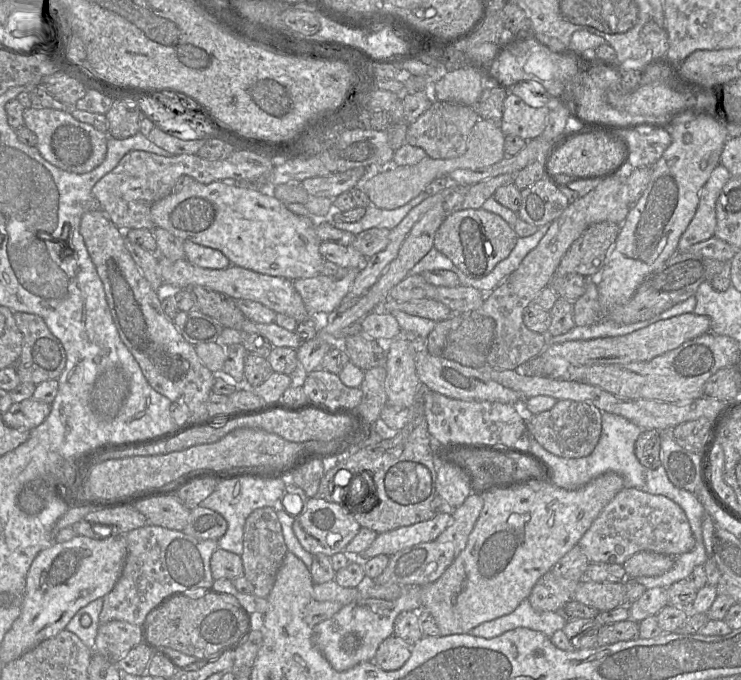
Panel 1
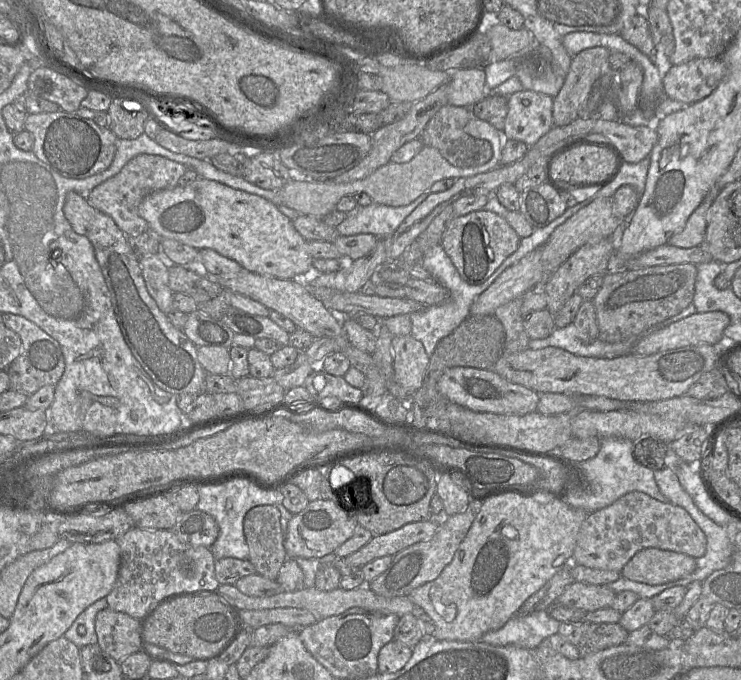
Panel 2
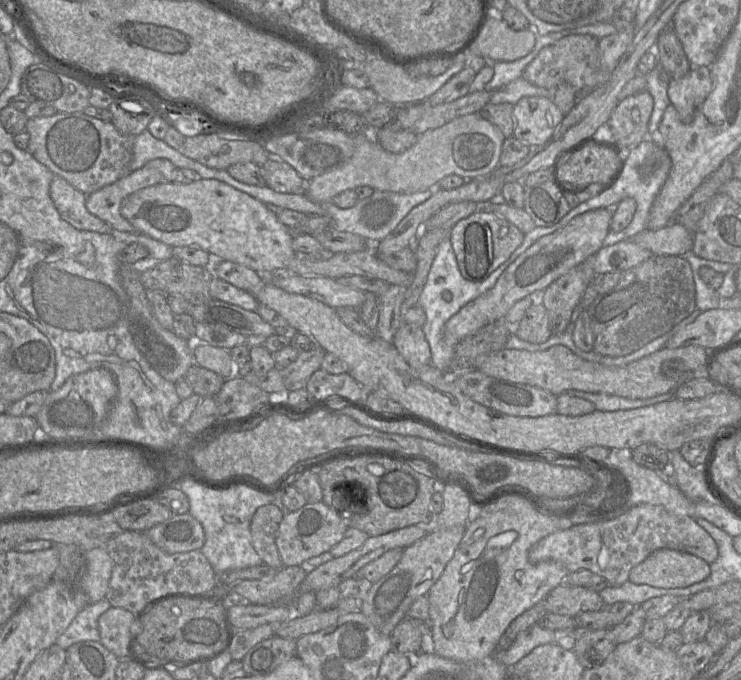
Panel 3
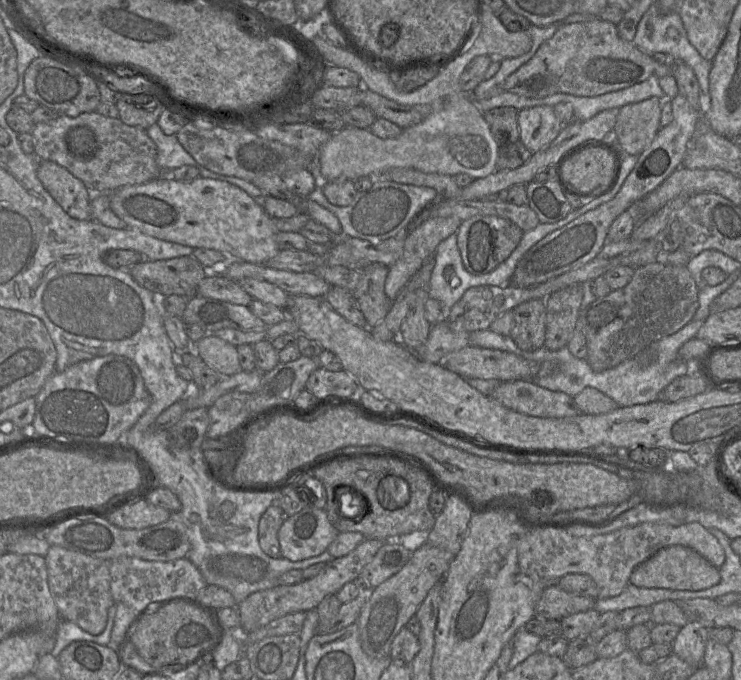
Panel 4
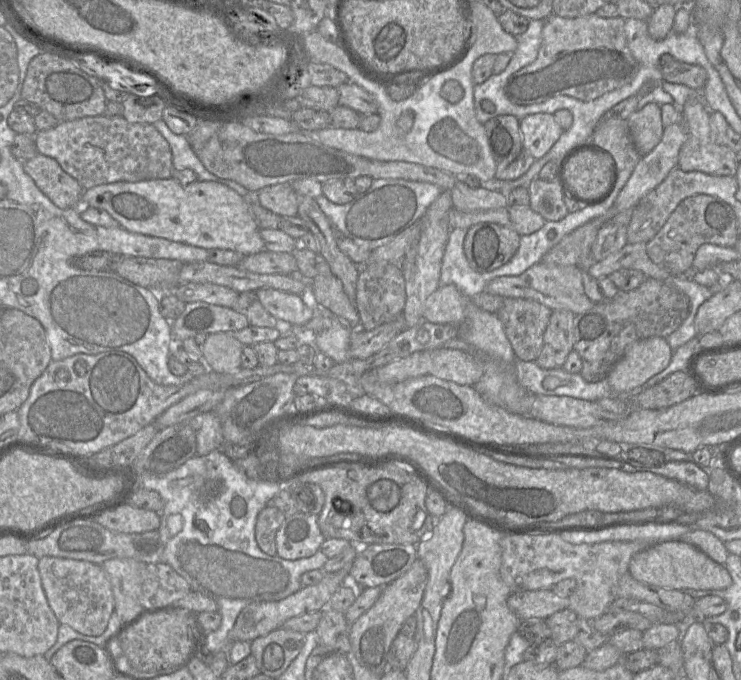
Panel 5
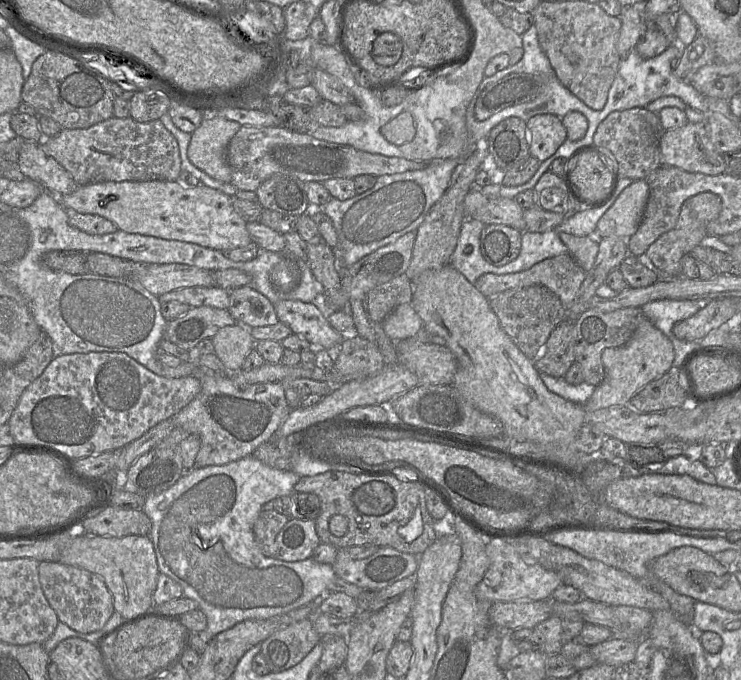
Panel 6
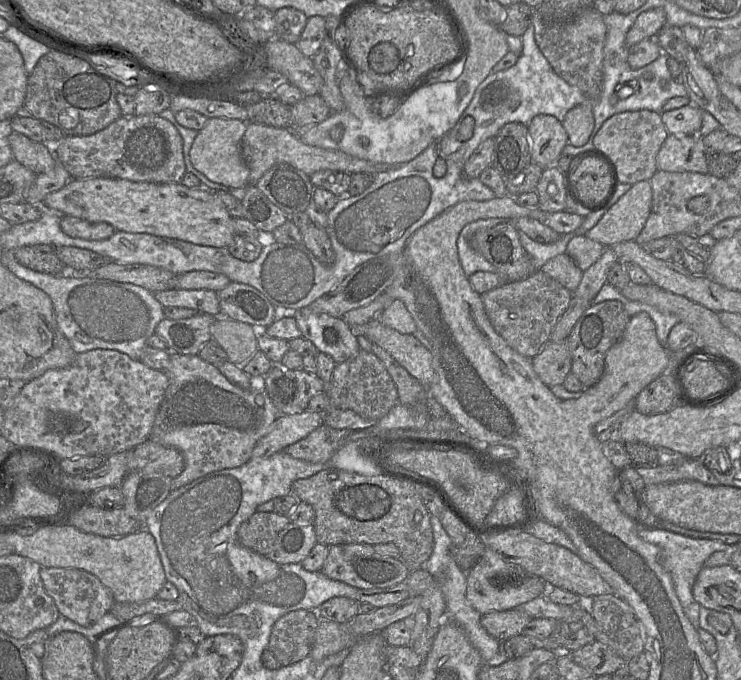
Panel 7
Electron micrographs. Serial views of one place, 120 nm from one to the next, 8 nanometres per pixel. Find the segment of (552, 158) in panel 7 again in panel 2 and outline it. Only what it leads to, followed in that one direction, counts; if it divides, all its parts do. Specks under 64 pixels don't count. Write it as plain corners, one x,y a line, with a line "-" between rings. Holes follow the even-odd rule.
522,90
507,98
508,112
504,129
504,139
524,142
533,146
550,131
553,124
553,97
544,93

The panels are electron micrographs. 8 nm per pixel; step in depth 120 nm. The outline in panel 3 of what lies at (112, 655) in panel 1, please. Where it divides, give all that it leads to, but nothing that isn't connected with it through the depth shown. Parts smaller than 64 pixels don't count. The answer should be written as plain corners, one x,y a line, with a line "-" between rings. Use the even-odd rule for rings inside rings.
111,606
98,618
100,643
120,660
131,656
130,627
138,617
124,608

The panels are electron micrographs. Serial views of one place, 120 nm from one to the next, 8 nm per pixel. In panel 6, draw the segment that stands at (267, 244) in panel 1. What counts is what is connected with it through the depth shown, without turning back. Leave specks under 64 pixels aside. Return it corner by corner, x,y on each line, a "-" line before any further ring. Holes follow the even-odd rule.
108,181
77,186
73,192
58,198
69,212
102,216
112,221
119,230
128,233
195,243
219,251
243,247
251,242
247,222
235,212
230,197
201,183
186,187
178,181

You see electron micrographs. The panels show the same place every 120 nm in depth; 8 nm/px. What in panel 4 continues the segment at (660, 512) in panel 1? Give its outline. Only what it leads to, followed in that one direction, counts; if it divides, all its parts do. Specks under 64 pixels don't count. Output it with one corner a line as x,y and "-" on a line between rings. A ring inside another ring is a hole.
646,522
591,537
575,537
567,529
528,530
518,545
518,565
521,573
542,581
546,586
556,584
567,574
587,574
596,583
597,599
604,599
621,594
634,568
660,549
672,545
694,549
717,568
725,561
725,553
718,540
698,522
678,526

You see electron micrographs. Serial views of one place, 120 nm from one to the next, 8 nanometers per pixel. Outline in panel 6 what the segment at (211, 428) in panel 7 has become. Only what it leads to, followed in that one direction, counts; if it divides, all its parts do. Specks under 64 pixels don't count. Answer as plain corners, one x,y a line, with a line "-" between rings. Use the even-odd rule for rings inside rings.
196,366
191,376
200,380
200,392
169,419
175,428
181,428
199,438
200,449
194,464
196,468
224,465
252,455
257,447
275,436
291,410
279,382
238,386
225,373

